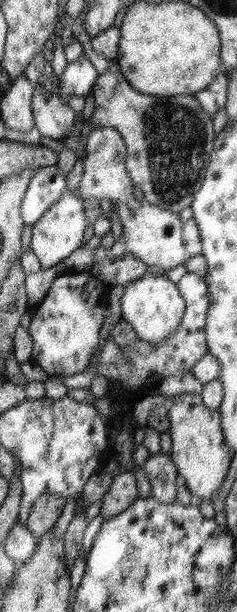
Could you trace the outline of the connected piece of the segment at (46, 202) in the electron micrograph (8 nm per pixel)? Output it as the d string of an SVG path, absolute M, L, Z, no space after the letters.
M57 164L40 168L30 179L21 204L24 225L38 223L54 203L66 195L65 175L59 173Z

